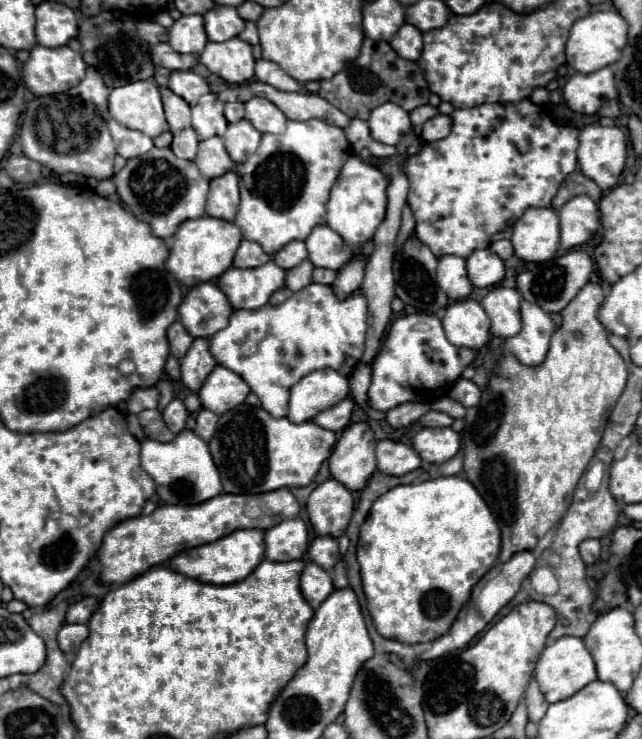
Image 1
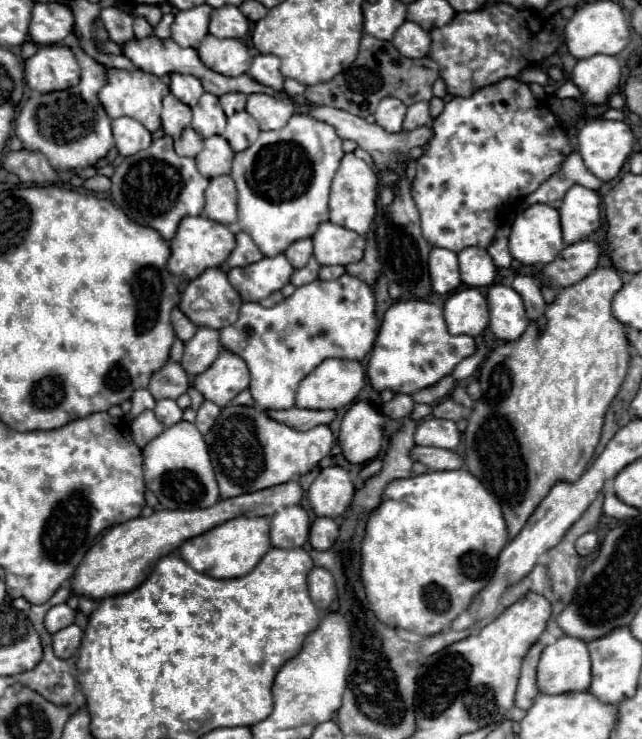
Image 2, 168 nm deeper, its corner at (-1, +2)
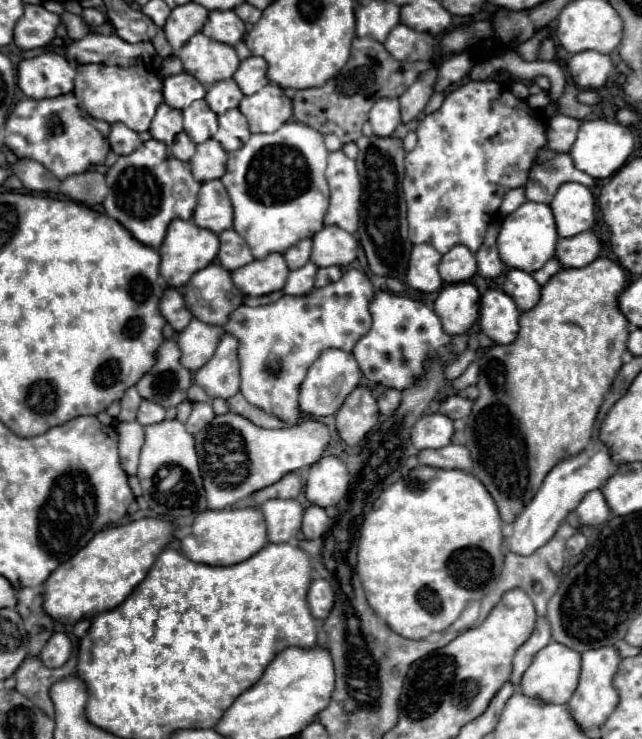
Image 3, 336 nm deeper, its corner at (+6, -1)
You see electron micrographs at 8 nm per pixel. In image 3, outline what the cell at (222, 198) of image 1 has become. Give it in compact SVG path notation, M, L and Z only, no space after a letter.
M220 180L202 182L192 220L196 226L202 226L214 234L232 228L232 204Z

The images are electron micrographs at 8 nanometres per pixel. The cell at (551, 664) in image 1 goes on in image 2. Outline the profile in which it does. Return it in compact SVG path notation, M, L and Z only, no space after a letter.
M563 635L543 649L537 665L537 687L545 695L585 691L591 683L591 659L585 641Z

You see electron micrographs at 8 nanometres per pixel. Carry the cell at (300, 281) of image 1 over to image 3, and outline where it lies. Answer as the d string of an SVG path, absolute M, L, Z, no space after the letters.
M308 262L302 268L292 270L288 276L288 282L284 286L284 294L292 294L292 296L308 294L314 288L316 270L318 270L318 266L314 266L314 262Z

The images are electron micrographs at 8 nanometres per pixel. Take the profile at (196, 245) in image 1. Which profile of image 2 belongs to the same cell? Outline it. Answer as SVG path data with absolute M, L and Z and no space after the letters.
M201 215L185 217L179 223L177 235L171 239L171 257L169 257L167 269L181 281L193 281L197 279L197 275L201 275L201 271L209 267L221 267L227 261L227 257L231 255L235 245L237 245L235 233L227 225L211 221Z

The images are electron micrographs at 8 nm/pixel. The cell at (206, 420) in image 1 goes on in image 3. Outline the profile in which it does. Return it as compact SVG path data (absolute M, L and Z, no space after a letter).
M194 402L192 404L192 414L186 420L186 430L190 434L198 434L206 424L210 424L214 418L214 410L210 402Z

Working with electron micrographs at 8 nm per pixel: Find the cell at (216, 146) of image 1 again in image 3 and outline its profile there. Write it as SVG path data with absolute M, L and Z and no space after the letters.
M206 140L196 146L196 154L190 160L192 174L198 182L208 182L214 178L222 178L226 172L226 150L214 140Z

